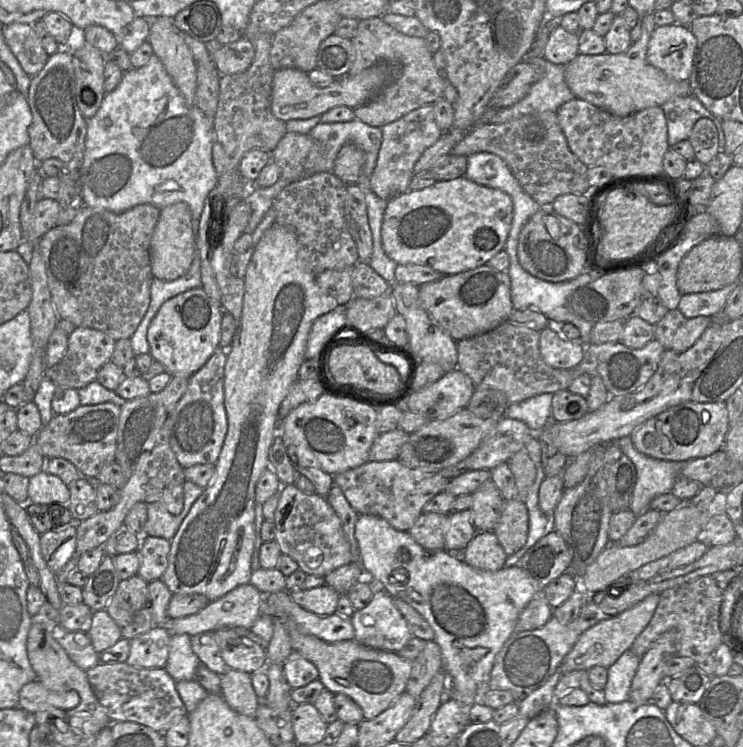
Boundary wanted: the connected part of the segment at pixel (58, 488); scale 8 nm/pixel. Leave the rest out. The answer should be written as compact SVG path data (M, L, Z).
M44 468L29 478L28 501L34 504L60 504L67 506L70 499L69 487L58 476Z

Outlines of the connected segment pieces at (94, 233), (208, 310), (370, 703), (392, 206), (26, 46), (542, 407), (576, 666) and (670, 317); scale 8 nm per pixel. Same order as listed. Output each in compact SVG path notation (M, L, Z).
M140 204L122 213L84 207L70 223L51 228L37 241L59 319L100 330L115 341L133 335L150 303L150 242L159 216L160 209L152 204Z
M202 287L194 288L166 300L151 320L147 330L149 354L160 362L164 372L171 376L192 375L199 370L209 357L220 347L221 321L224 310L221 304L212 300Z
M283 620L294 651L311 661L318 669L319 680L330 692L342 693L361 708L363 718L371 720L387 709L406 691L412 661L397 654L364 646L354 639L327 642L313 635L303 634L293 620Z
M464 175L437 181L424 189L409 189L387 201L381 225L383 249L396 264L428 265L442 275L453 275L484 265L503 250L512 219L513 201L502 190L477 184Z
M10 23L3 25L6 44L18 60L24 72L33 77L46 65L49 55L32 24Z
M543 393L519 403L509 404L505 416L523 421L536 434L550 421L552 393Z
M651 594L632 608L619 615L602 620L585 630L559 666L562 674L575 670L588 671L594 666L609 668L625 651L650 622L660 600L660 595Z
M678 309L669 310L654 325L654 339L665 350L683 352L694 345L703 332L712 324L712 321L711 317L687 318Z

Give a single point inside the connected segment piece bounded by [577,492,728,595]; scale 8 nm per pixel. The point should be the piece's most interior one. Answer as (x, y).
(680, 527)

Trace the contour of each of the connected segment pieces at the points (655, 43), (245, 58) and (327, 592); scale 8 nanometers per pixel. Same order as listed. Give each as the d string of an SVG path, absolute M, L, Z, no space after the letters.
M673 23L657 26L648 43L647 62L670 79L688 80L697 40L690 27Z
M244 36L237 41L225 44L207 44L210 56L221 75L238 74L246 71L255 56L254 43Z
M327 584L308 589L293 589L288 592L291 599L301 608L319 616L335 613L340 596Z

